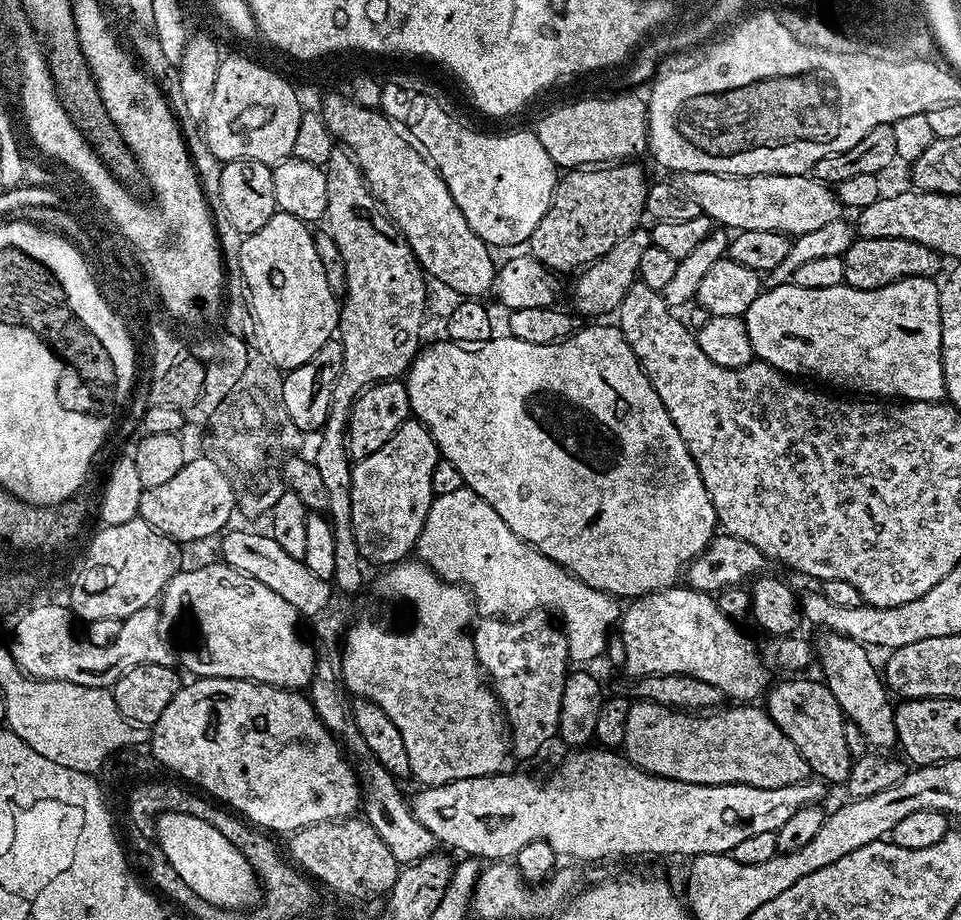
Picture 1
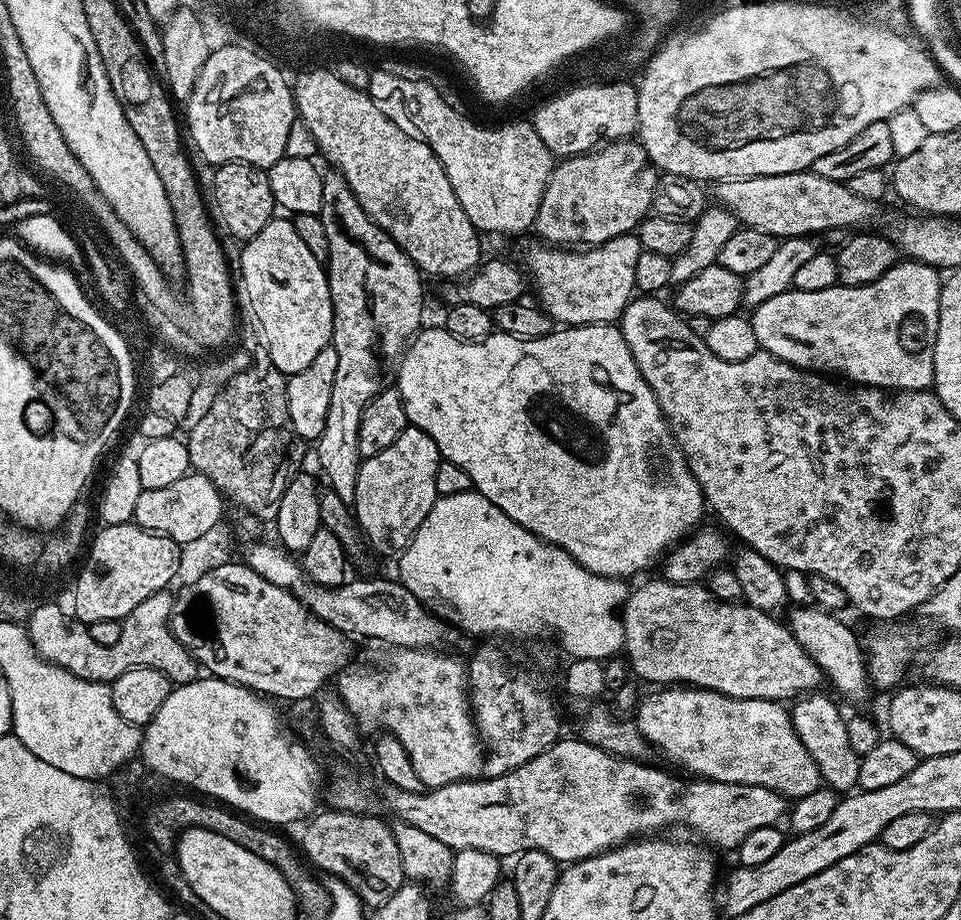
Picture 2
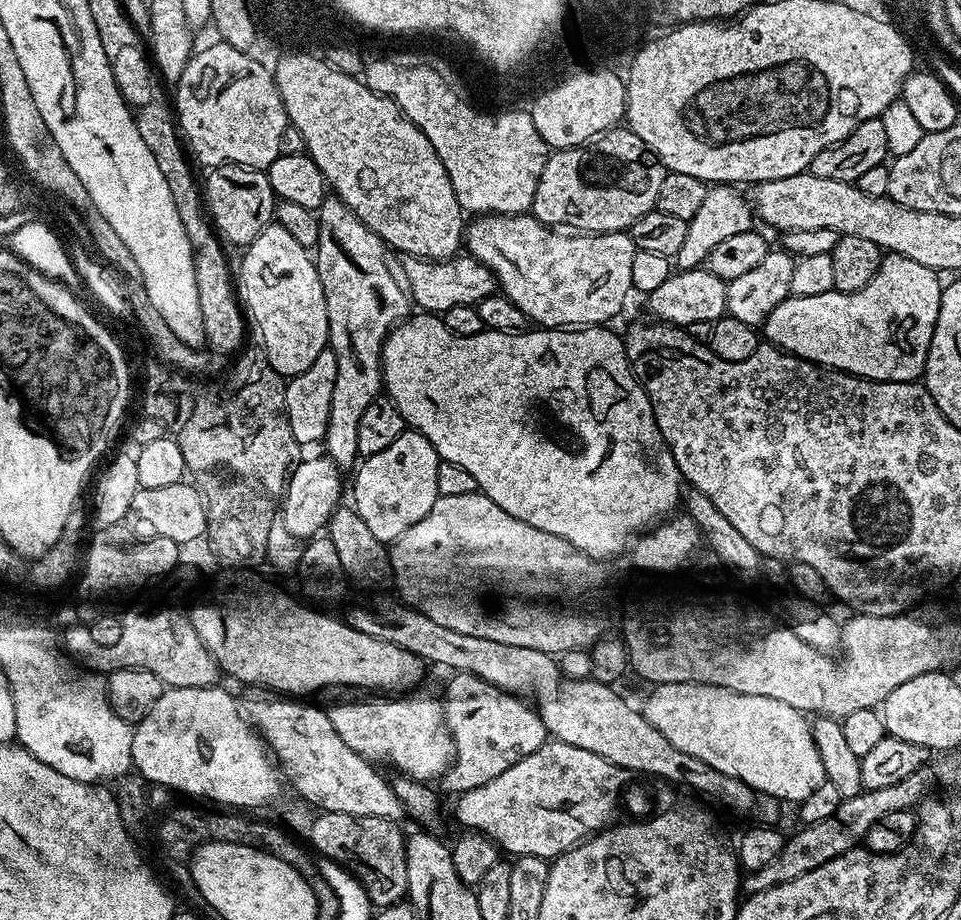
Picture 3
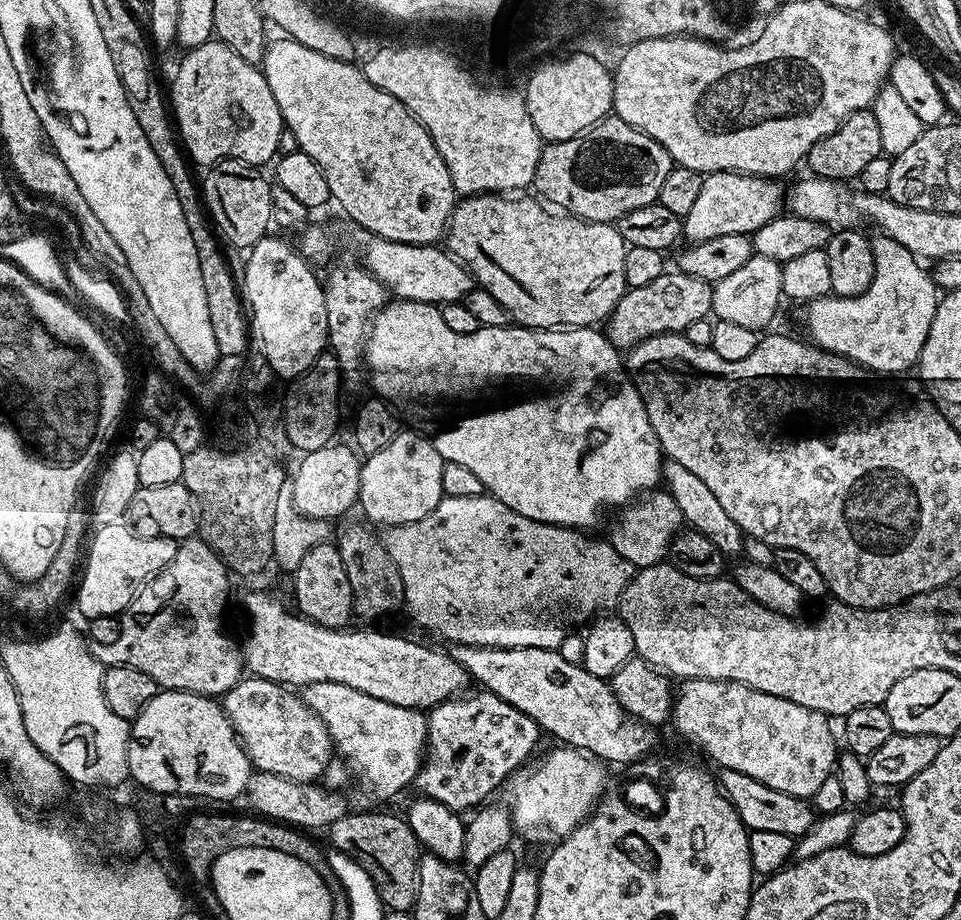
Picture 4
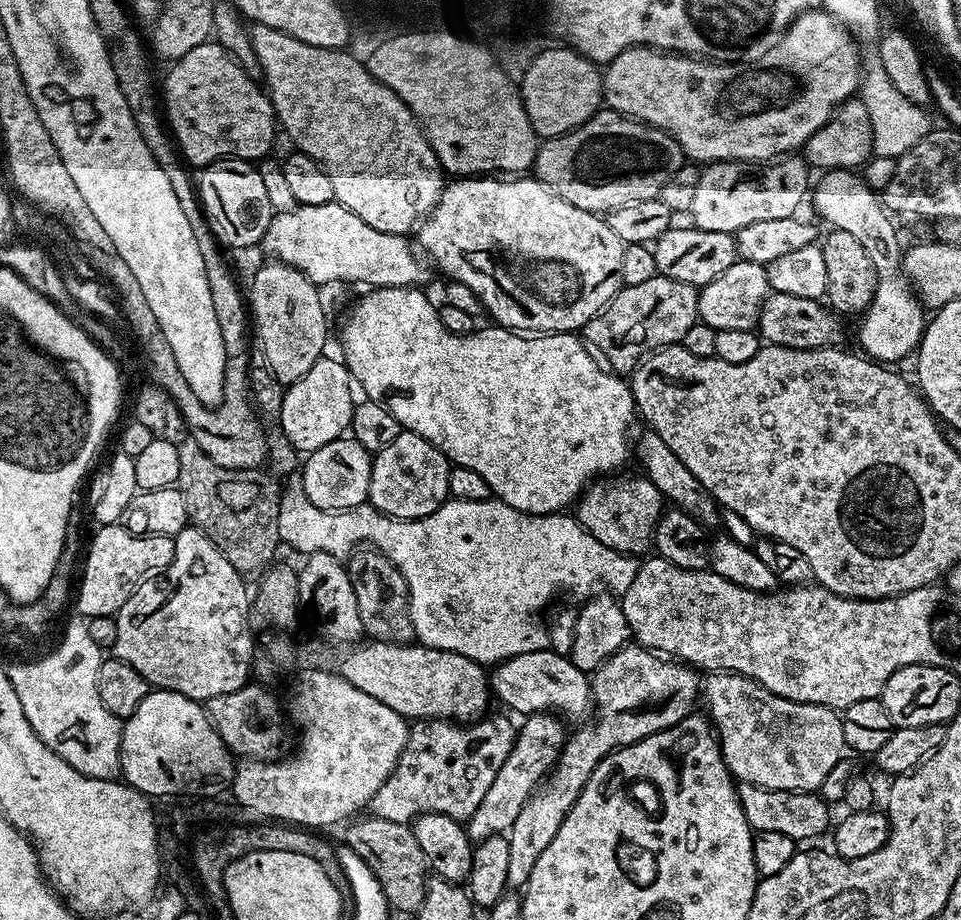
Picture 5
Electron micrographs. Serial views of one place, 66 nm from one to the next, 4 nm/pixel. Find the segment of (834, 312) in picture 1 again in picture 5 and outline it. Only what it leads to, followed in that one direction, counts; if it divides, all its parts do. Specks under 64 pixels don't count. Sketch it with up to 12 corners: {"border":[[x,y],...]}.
{"border":[[834,168],[810,204],[854,234],[876,267],[859,317],[863,355],[911,357],[926,309],[904,275],[905,249],[863,175]]}

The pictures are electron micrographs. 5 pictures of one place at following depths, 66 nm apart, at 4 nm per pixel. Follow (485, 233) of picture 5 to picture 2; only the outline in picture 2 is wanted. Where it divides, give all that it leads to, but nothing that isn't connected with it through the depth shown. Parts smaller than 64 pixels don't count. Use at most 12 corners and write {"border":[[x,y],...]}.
{"border":[[636,234],[539,246],[526,276],[560,326],[610,324],[634,298]]}

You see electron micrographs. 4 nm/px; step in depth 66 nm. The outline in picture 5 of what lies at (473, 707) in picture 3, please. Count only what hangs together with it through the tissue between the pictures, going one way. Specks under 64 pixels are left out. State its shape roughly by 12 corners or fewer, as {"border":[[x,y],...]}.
{"border":[[417,720],[371,815],[467,822],[517,725]]}

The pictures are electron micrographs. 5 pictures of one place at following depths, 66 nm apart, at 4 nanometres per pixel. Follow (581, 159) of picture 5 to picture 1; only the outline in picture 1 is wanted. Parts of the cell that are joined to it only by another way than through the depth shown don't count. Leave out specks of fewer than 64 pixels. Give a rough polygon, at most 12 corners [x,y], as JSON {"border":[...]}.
{"border":[[636,162],[557,179],[530,241],[575,273],[641,227],[650,177]]}

